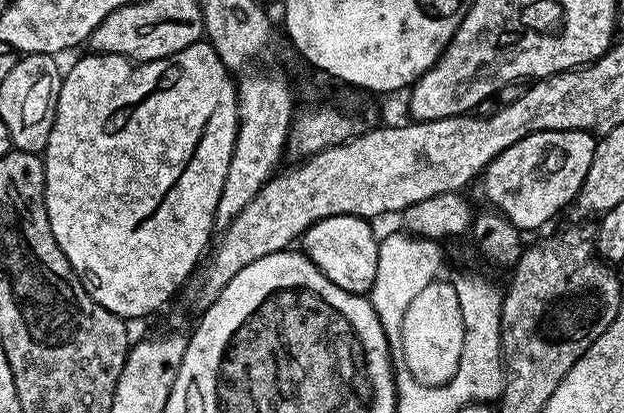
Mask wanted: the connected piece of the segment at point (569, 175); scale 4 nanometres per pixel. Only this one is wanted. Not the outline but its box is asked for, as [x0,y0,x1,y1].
[481,130,595,230]

